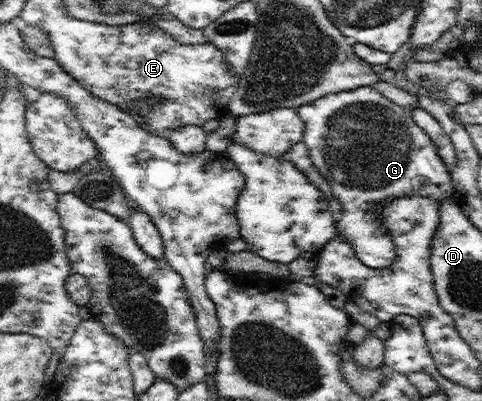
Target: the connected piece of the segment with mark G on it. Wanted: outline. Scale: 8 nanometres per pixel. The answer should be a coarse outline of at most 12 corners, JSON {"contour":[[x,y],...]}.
{"contour":[[373,86],[296,110],[362,264],[395,261],[381,204],[453,198],[408,111]]}

